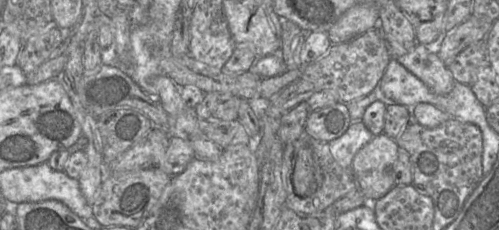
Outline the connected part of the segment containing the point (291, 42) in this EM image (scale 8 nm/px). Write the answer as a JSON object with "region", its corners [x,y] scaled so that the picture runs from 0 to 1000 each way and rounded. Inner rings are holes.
{"region":[[[561,74],[561,104],[563,104],[563,204],[561,204],[561,235],[563,248],[575,291],[575,304],[591,304],[601,296],[605,270],[601,257],[603,217],[615,165],[615,143],[625,139],[611,139],[607,135],[597,109],[587,100],[585,91]]]}

